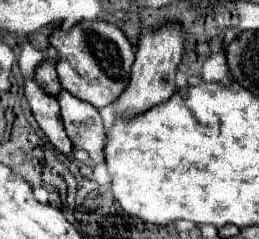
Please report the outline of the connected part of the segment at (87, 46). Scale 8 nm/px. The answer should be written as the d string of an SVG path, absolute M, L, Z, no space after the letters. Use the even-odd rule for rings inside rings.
M96 19L96 21L80 21L68 31L64 31L62 27L56 27L50 35L50 45L60 55L60 59L56 61L56 71L58 71L60 85L66 91L70 91L74 97L92 103L96 109L106 107L108 103L112 103L124 91L126 83L130 81L130 65L134 61L134 51L132 51L132 45L128 43L126 35L112 23Z

